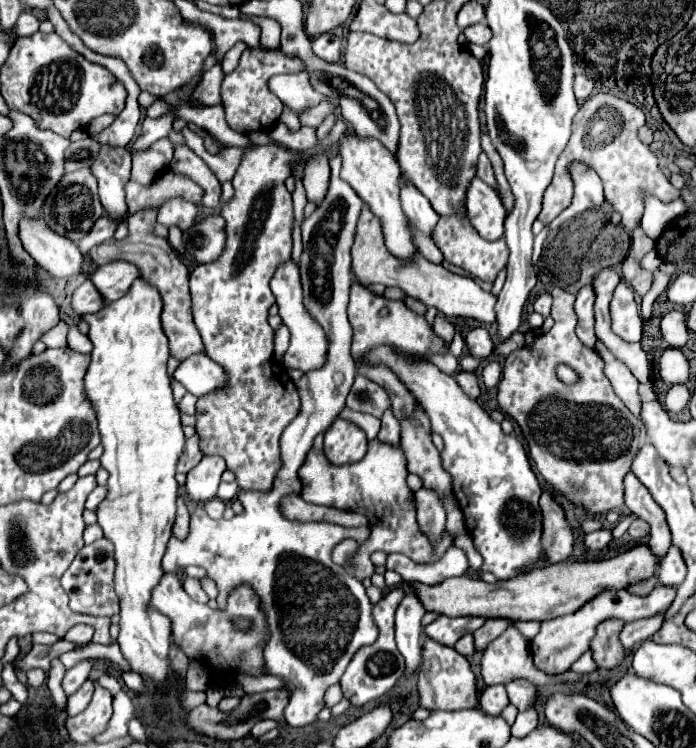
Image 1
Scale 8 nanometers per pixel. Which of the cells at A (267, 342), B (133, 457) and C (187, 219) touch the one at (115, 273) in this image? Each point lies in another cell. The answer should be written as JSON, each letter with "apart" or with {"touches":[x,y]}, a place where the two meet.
{"A":"apart","B":{"touches":[126,293]},"C":"apart"}

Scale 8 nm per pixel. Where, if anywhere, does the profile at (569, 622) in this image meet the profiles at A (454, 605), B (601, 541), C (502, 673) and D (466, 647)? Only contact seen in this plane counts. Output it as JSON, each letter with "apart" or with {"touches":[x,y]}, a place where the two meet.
{"A":{"touches":[584,603]},"B":"apart","C":{"touches":[549,673]},"D":"apart"}

